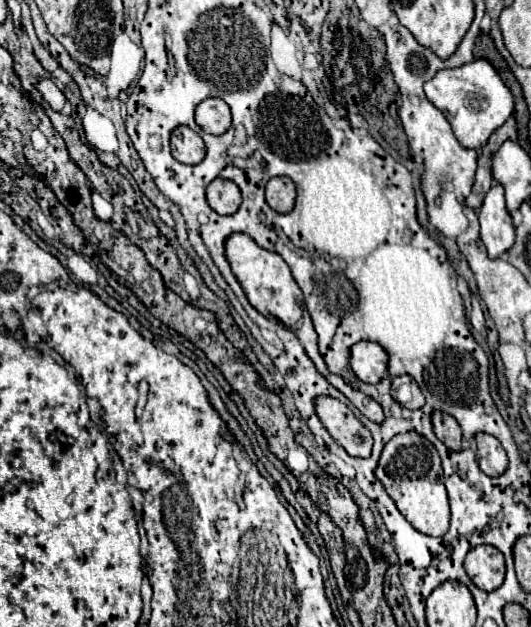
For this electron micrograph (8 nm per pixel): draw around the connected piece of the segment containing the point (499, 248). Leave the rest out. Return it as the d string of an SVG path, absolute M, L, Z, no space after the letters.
M493 182L477 214L481 222L481 240L491 258L499 258L515 242L515 226L505 208L505 190L499 182Z

